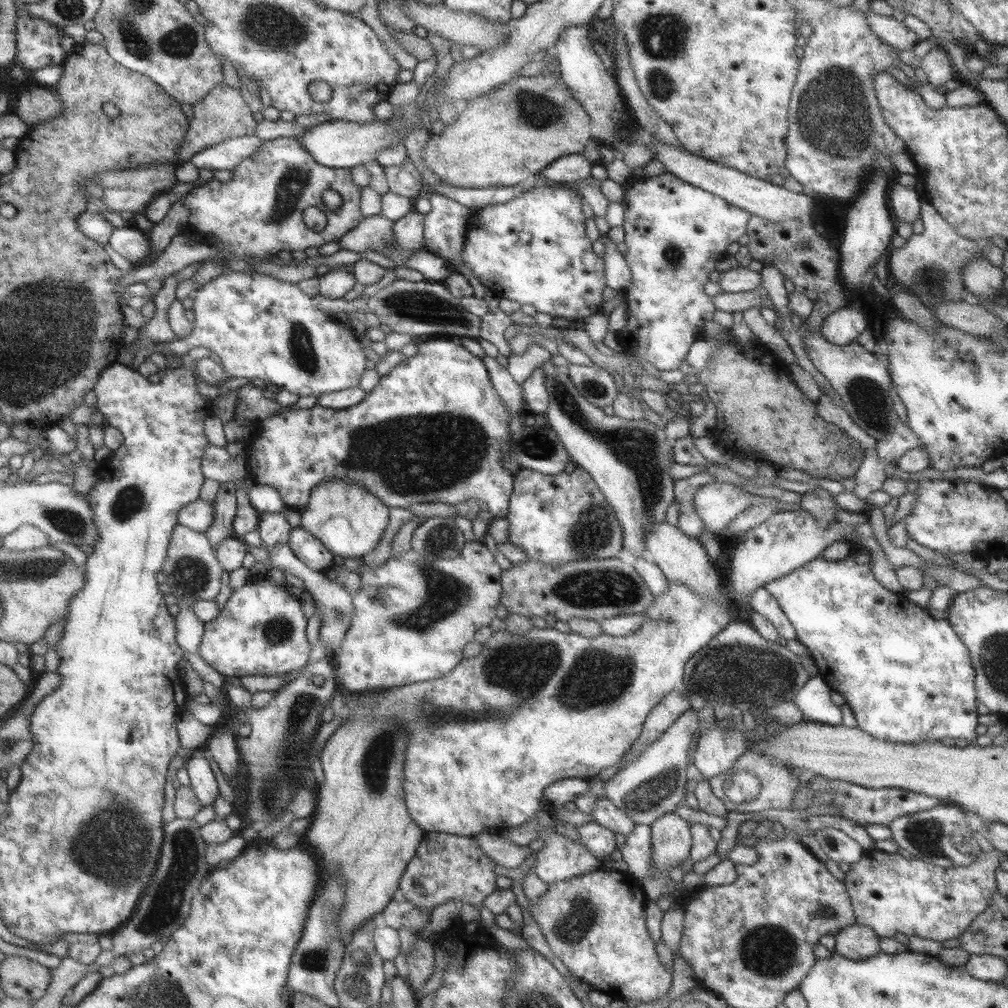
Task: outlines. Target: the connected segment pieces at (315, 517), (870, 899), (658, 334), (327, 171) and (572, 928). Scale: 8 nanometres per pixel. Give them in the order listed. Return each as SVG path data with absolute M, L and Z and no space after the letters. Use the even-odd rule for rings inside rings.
M341 478L340 480L325 480L317 484L309 494L308 504L301 512L300 527L309 532L314 538L321 541L321 544L331 554L337 554L345 558L362 558L365 553L371 551L379 543L383 530L387 525L389 507L385 507L377 496L374 496L363 486L358 486L351 480Z
M875 848L869 849L866 852L866 855L861 857L857 862L851 864L850 869L844 873L845 892L849 895L849 901L851 901L851 909L853 909L853 914L855 915L855 923L859 925L867 925L870 930L873 930L873 933L876 934L878 938L893 938L894 934L901 933L905 937L917 936L923 939L930 939L932 941L947 941L950 939L958 939L961 933L963 933L971 924L971 921L981 912L985 910L985 907L989 904L989 899L991 895L996 891L996 882L995 882L995 870L999 868L999 858L1001 858L1002 853L999 851L979 851L977 854L977 859L971 862L969 865L953 867L953 868L943 868L942 866L935 866L934 864L929 864L919 860L915 857L909 859L904 858L898 853L886 853L881 852Z
M667 172L652 177L629 178L623 184L623 192L624 195L621 204L624 209L624 222L622 228L624 230L624 243L627 247L627 252L622 256L627 266L629 266L629 270L631 270L633 279L631 279L631 285L623 291L629 315L627 315L626 325L619 330L618 336L622 342L624 352L637 353L637 355L641 356L641 359L645 359L645 361L651 363L659 371L675 370L689 352L691 343L703 336L703 322L711 320L713 312L716 310L713 302L711 302L711 299L705 294L705 290L703 290L703 285L709 280L708 274L715 270L715 263L725 257L725 248L727 248L727 245L731 244L731 242L737 242L743 234L746 234L746 226L750 214L739 207L725 202L719 196L701 190L701 188L691 186L691 184L687 184Z
M281 136L263 141L232 170L231 179L219 182L211 178L201 186L192 187L184 197L189 220L182 229L201 234L207 240L217 240L212 248L220 253L200 262L193 274L193 287L188 292L191 298L203 284L223 274L226 261L264 263L283 250L318 248L326 242L337 241L363 218L359 210L361 188L352 183L351 168L327 168L317 164L295 137ZM327 189L335 190L341 197L337 210L329 210L321 202L321 193ZM307 206L315 206L326 216L326 225L321 231L308 229L301 221L301 212Z
M599 868L549 884L547 891L539 899L528 901L527 910L531 914L531 920L545 937L549 950L577 980L591 985L612 1000L654 1002L667 995L671 975L659 963L655 943L646 930L646 901L640 883L627 870Z

